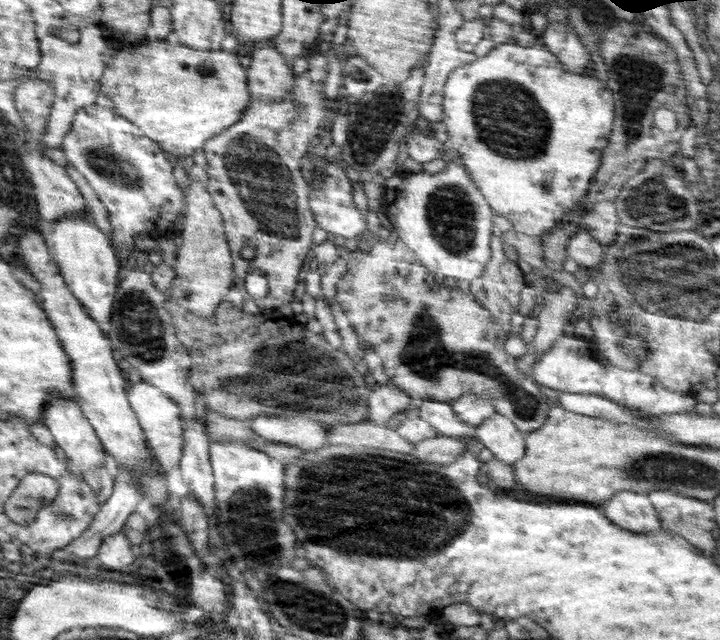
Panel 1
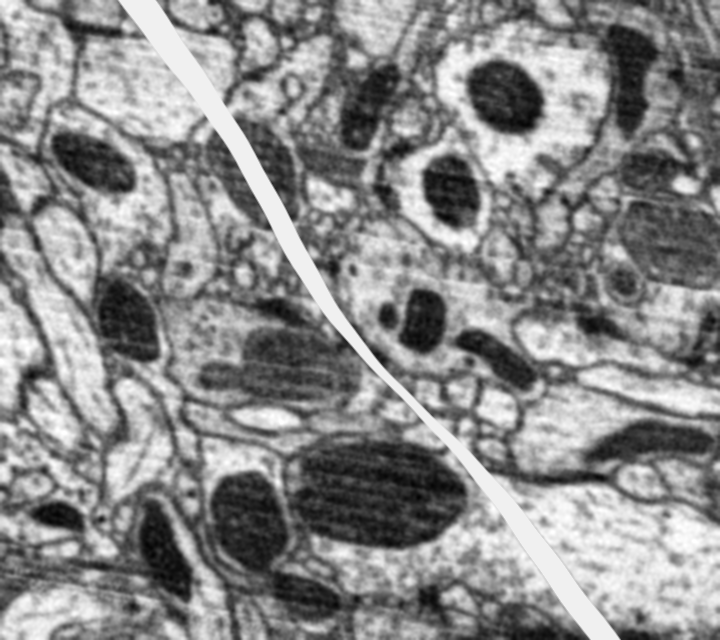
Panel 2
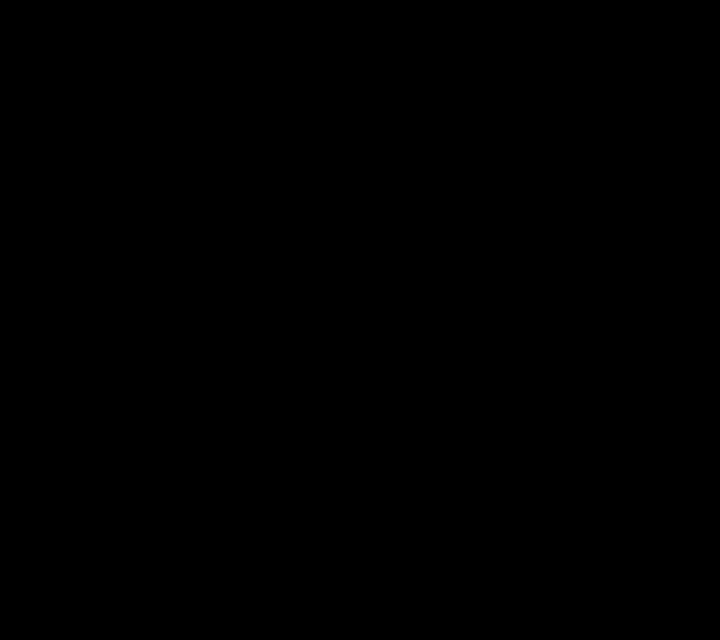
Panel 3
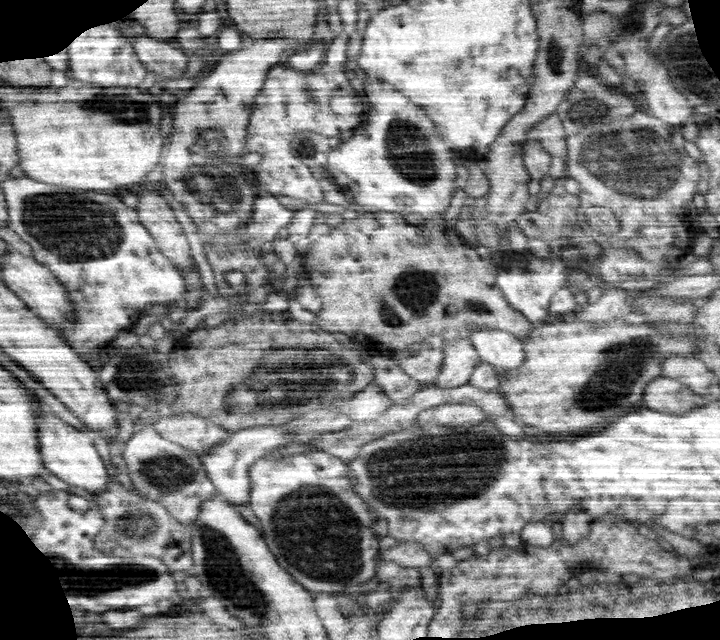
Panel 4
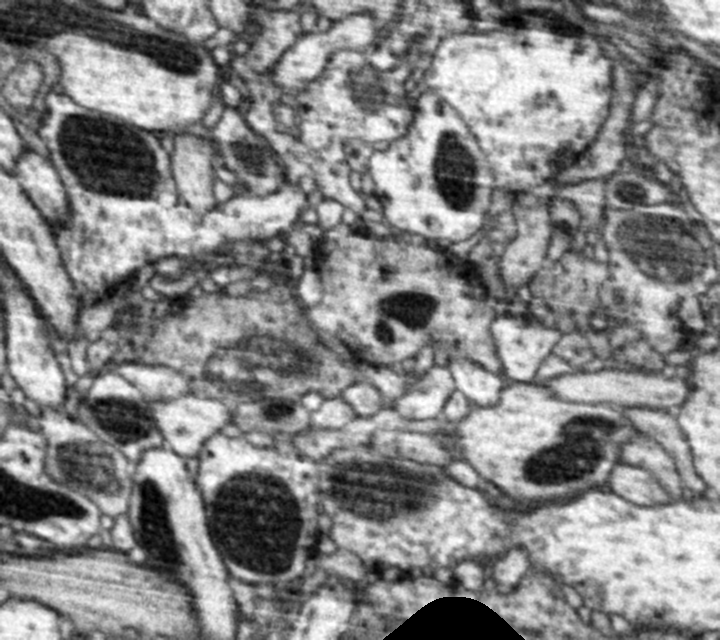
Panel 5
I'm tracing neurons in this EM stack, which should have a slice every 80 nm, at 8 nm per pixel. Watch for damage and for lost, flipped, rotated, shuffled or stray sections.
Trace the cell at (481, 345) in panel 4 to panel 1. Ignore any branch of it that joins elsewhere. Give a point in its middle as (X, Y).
(507, 442)

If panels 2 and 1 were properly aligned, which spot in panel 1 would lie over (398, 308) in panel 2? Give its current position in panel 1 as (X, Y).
(398, 328)

